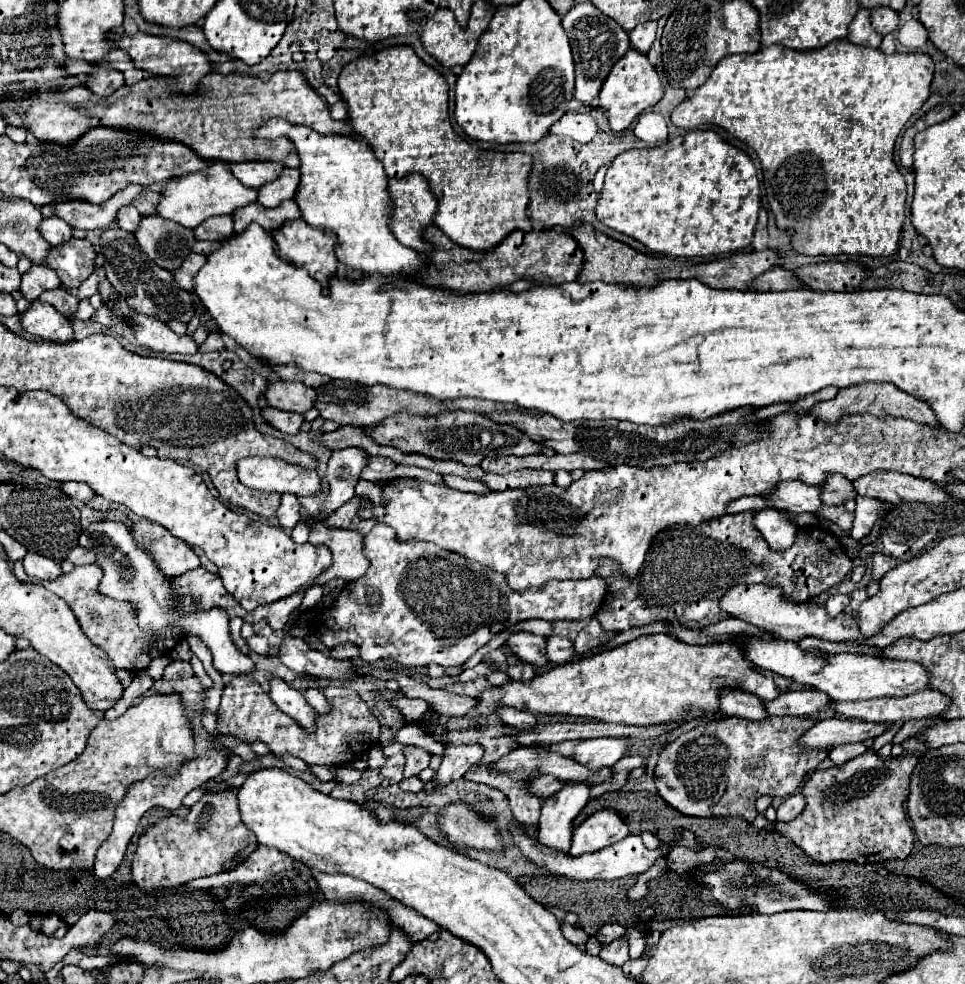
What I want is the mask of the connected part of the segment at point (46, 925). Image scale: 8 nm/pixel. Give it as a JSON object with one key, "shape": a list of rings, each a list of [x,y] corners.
{"shape":[[[47,914],[47,916],[43,918],[43,928],[41,928],[41,932],[47,934],[47,936],[51,936],[51,934],[59,928],[61,922],[63,922],[63,918],[61,918],[59,914]]]}

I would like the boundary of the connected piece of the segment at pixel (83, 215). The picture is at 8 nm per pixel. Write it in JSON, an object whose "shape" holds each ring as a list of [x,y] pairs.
{"shape":[[[133,184],[133,186],[127,186],[127,188],[119,190],[105,204],[95,206],[95,204],[81,202],[81,200],[69,200],[69,202],[55,204],[55,212],[61,220],[71,224],[73,228],[107,230],[107,228],[117,226],[117,212],[123,206],[133,204],[133,200],[137,196],[141,196],[143,192],[145,192],[145,188],[139,188],[139,184]]]}

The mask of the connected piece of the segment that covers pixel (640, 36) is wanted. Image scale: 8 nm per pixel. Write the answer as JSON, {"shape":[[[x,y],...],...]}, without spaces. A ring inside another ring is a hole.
{"shape":[[[655,22],[639,24],[639,28],[633,28],[629,32],[629,40],[631,40],[631,48],[639,52],[647,52],[655,40]]]}

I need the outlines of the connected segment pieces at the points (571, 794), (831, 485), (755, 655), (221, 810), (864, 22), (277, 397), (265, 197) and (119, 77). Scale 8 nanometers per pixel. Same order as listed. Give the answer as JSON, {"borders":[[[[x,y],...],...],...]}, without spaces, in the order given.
{"borders":[[[[567,782],[555,796],[547,798],[541,808],[537,838],[541,844],[569,852],[573,820],[589,802],[589,786],[583,782]]],[[[831,476],[821,488],[821,500],[829,506],[843,506],[847,500],[855,500],[857,492],[849,480],[843,476]]],[[[741,634],[745,636],[745,650],[747,658],[765,670],[771,670],[775,674],[781,674],[785,678],[793,678],[795,682],[809,684],[817,690],[827,692],[833,700],[871,700],[871,698],[899,698],[899,696],[909,696],[919,690],[931,688],[931,672],[927,668],[919,666],[917,662],[903,662],[903,660],[883,660],[875,656],[865,656],[865,654],[827,654],[827,656],[811,656],[805,654],[795,642],[763,642],[757,636],[751,634]]],[[[207,792],[185,818],[169,816],[153,824],[137,844],[131,880],[141,892],[177,888],[193,878],[233,870],[257,848],[255,834],[249,832],[237,814],[237,792]]],[[[861,8],[857,12],[857,16],[853,18],[853,22],[849,24],[849,36],[847,36],[847,40],[853,42],[853,44],[869,46],[869,48],[879,48],[883,38],[871,28],[869,10],[867,8]]],[[[273,382],[265,392],[269,406],[299,414],[305,414],[315,406],[315,396],[317,392],[313,388],[299,382]]],[[[285,168],[275,182],[259,188],[259,200],[257,202],[267,206],[267,208],[275,208],[285,200],[293,200],[297,186],[299,186],[299,180],[301,180],[299,170]]],[[[99,66],[99,68],[95,68],[95,70],[89,74],[85,86],[91,88],[91,90],[93,90],[95,94],[99,94],[99,96],[109,96],[109,94],[113,94],[117,88],[125,86],[123,72],[119,72],[119,70],[109,70],[109,68]]]]}

